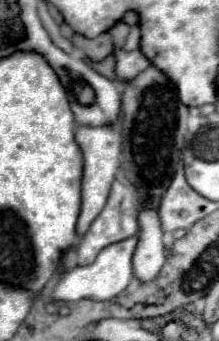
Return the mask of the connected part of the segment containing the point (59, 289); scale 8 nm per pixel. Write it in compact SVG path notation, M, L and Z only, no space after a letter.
M129 237L125 241L119 241L119 243L105 247L91 265L85 265L85 267L77 265L77 267L71 267L71 269L63 269L57 277L53 291L51 291L51 299L71 303L71 301L79 301L79 299L107 301L107 299L117 297L129 285L129 281L133 277L131 257L133 257L135 243L137 243L137 237Z

